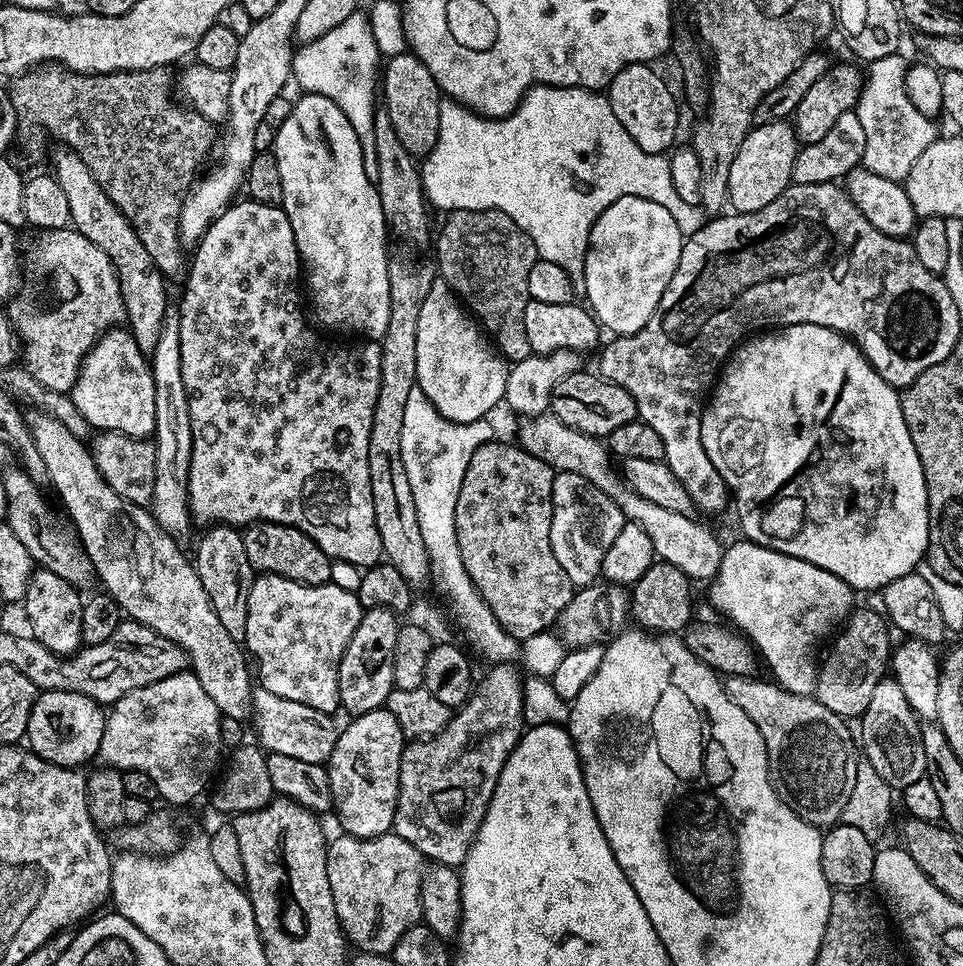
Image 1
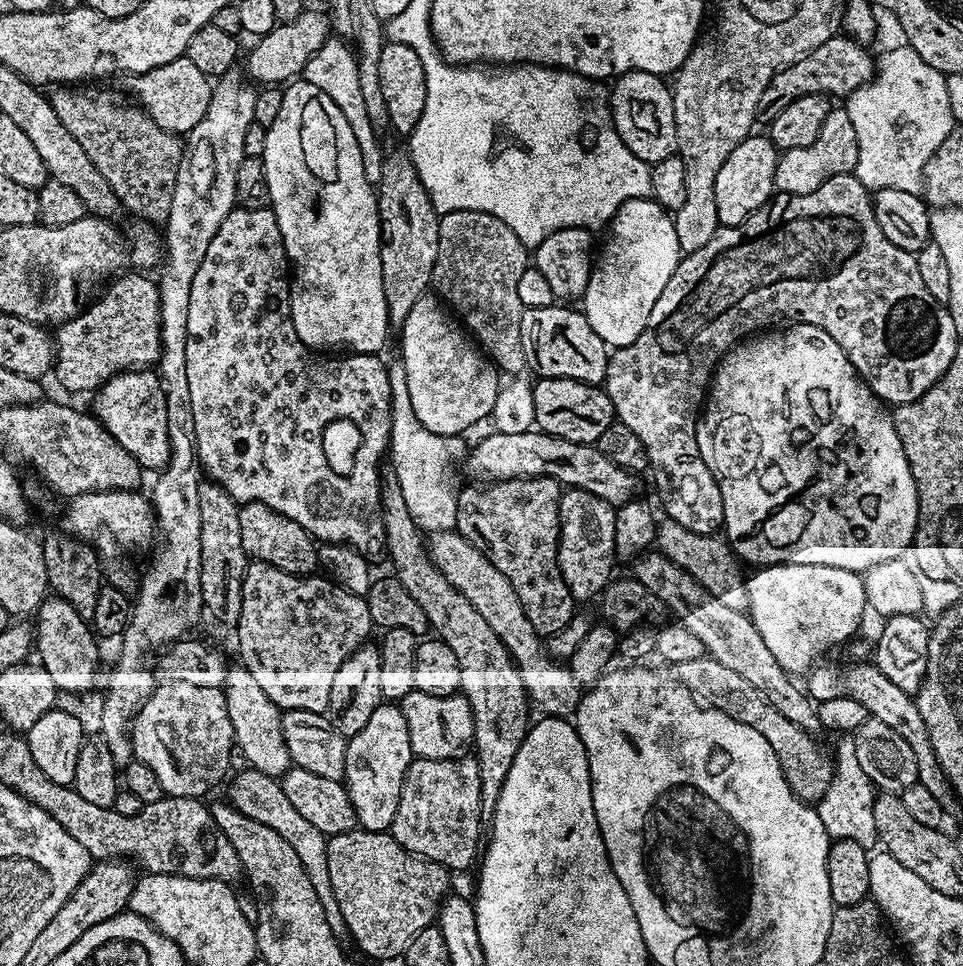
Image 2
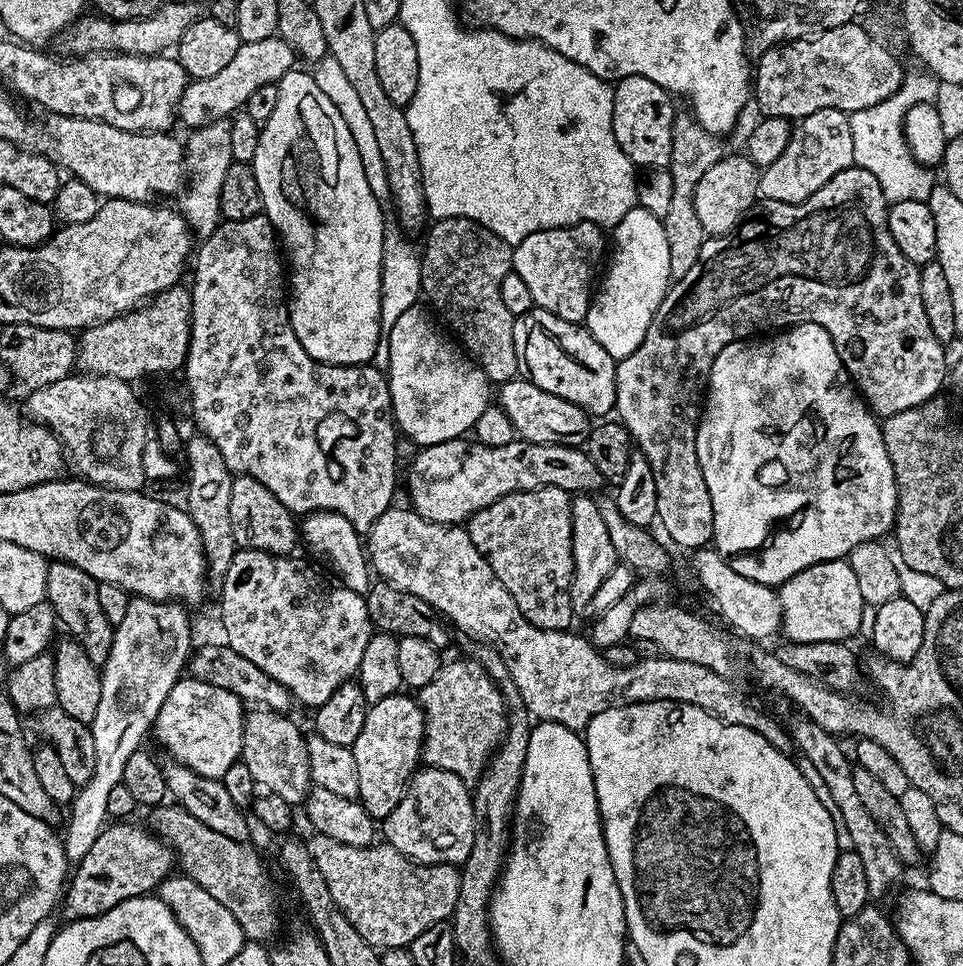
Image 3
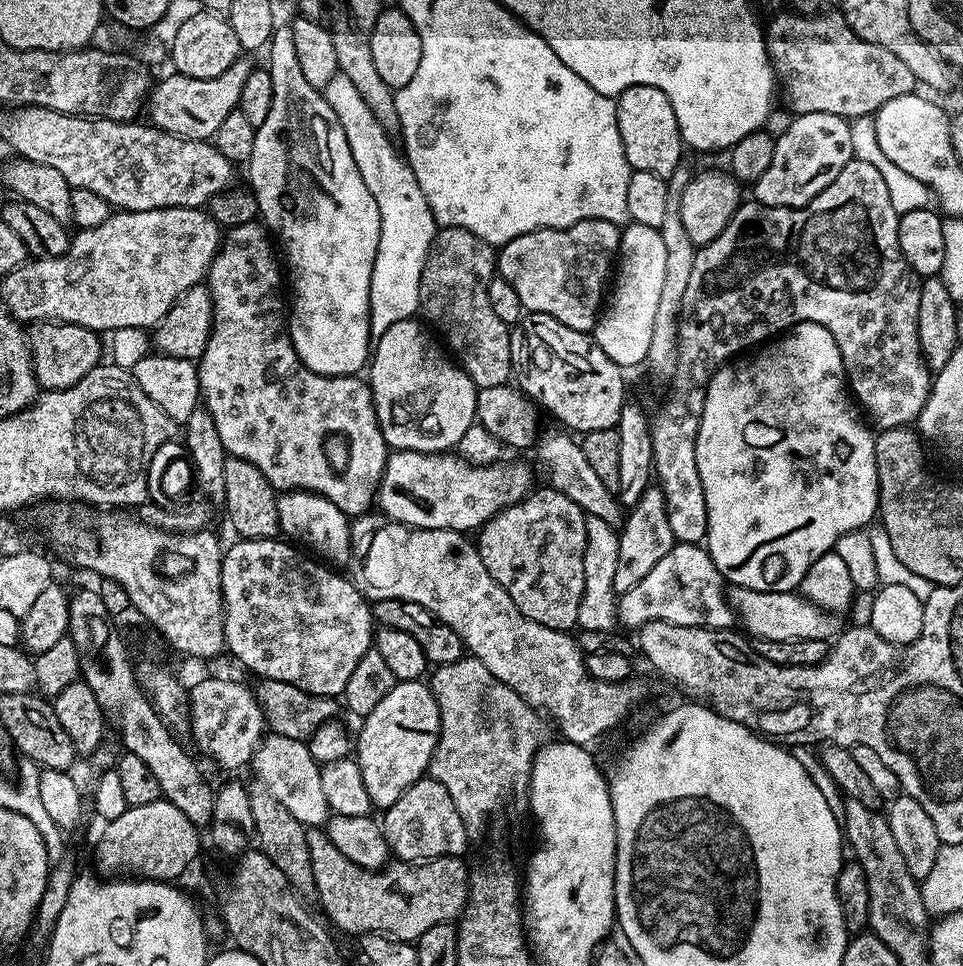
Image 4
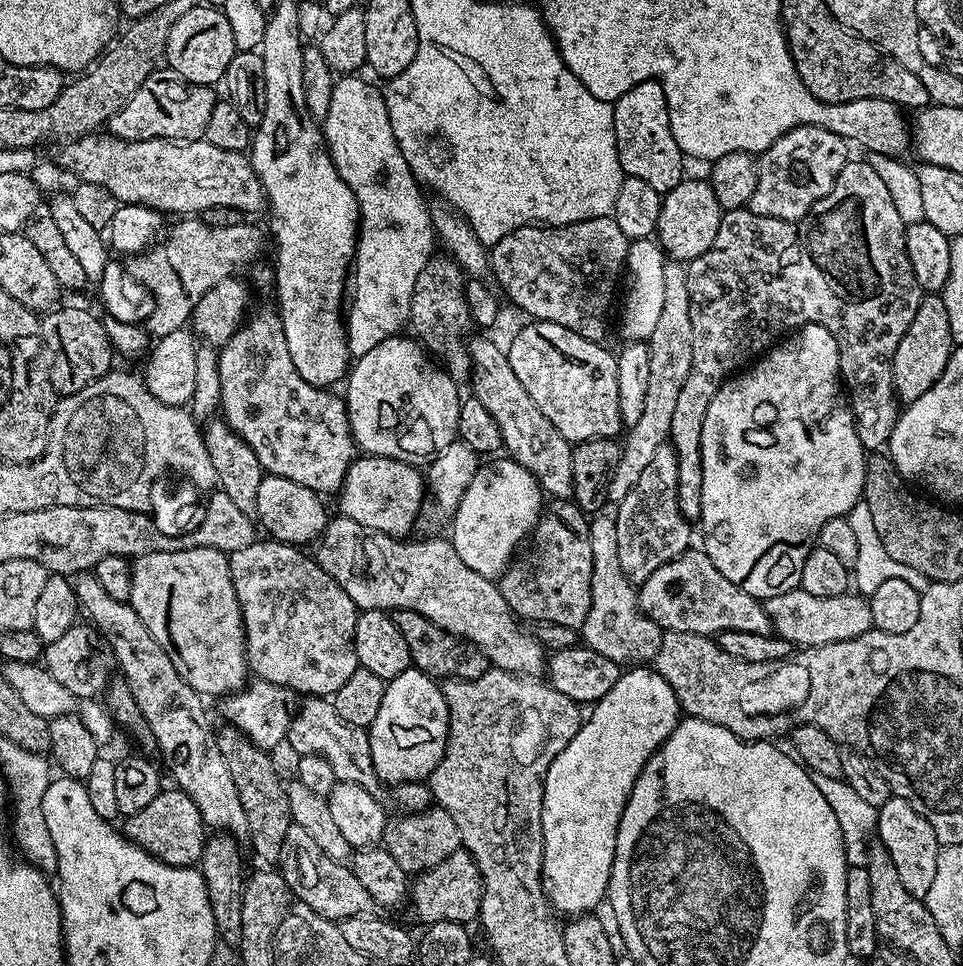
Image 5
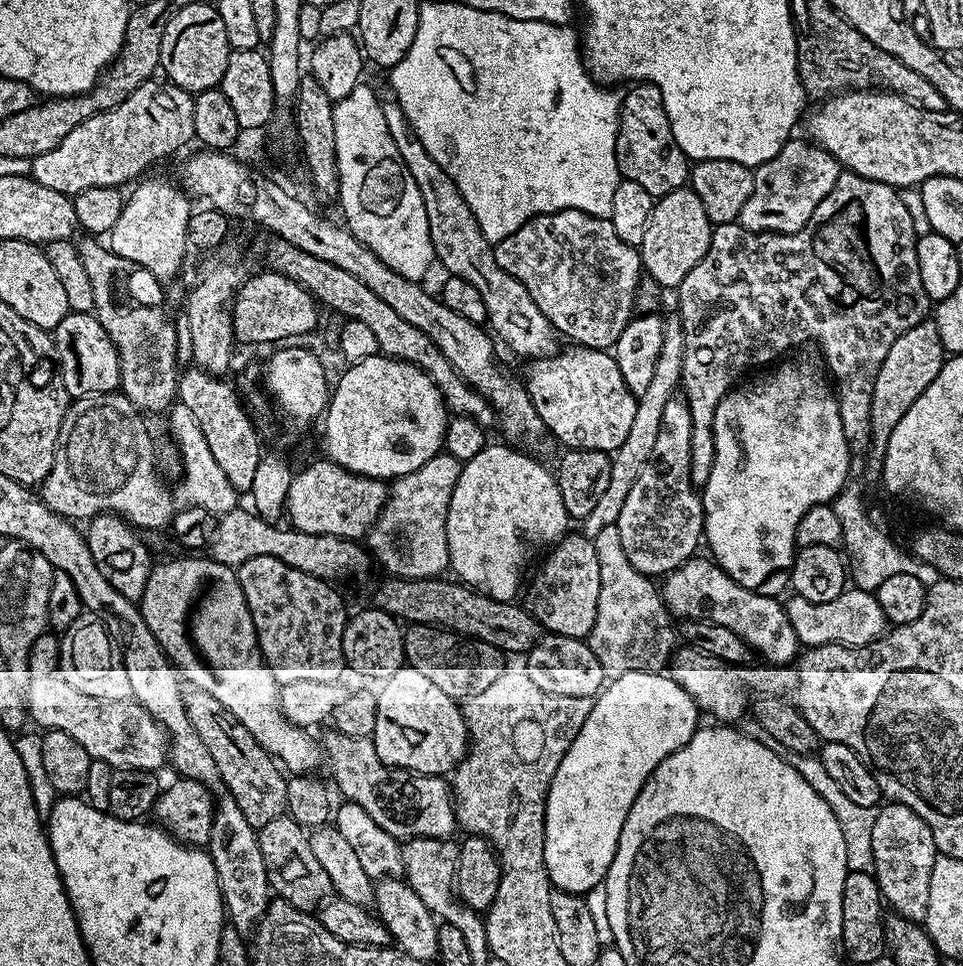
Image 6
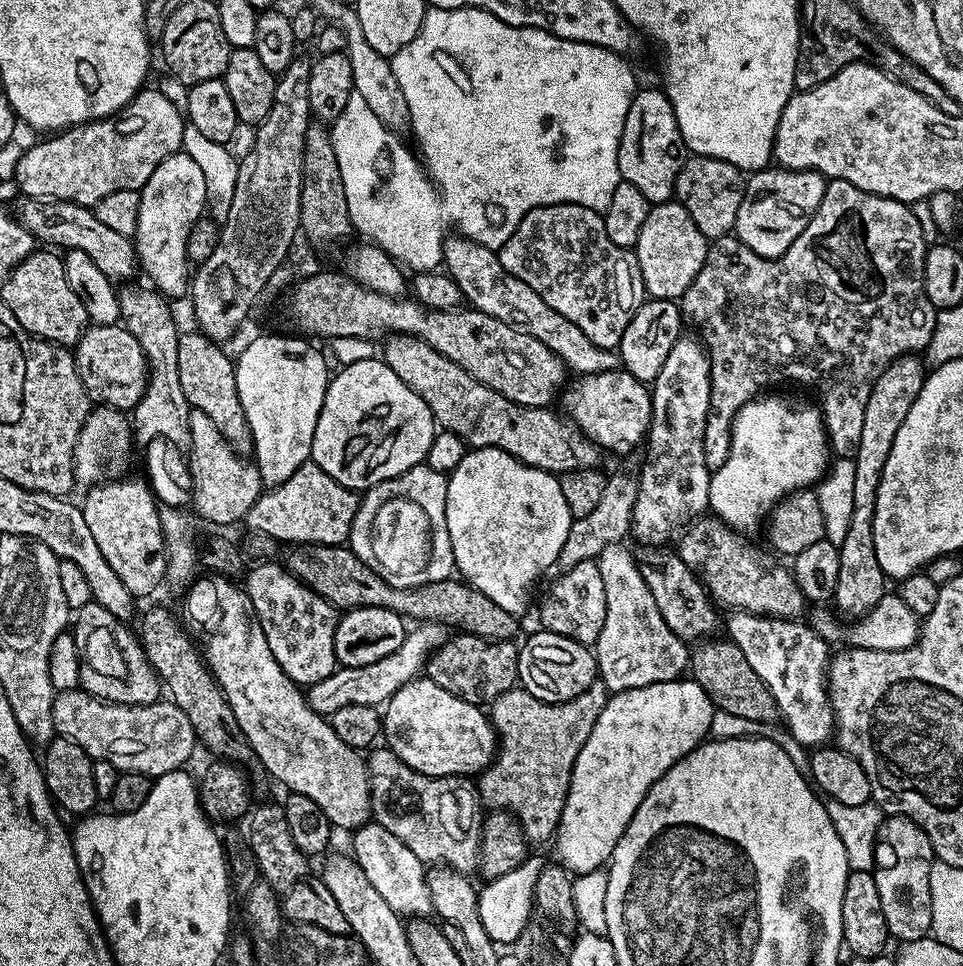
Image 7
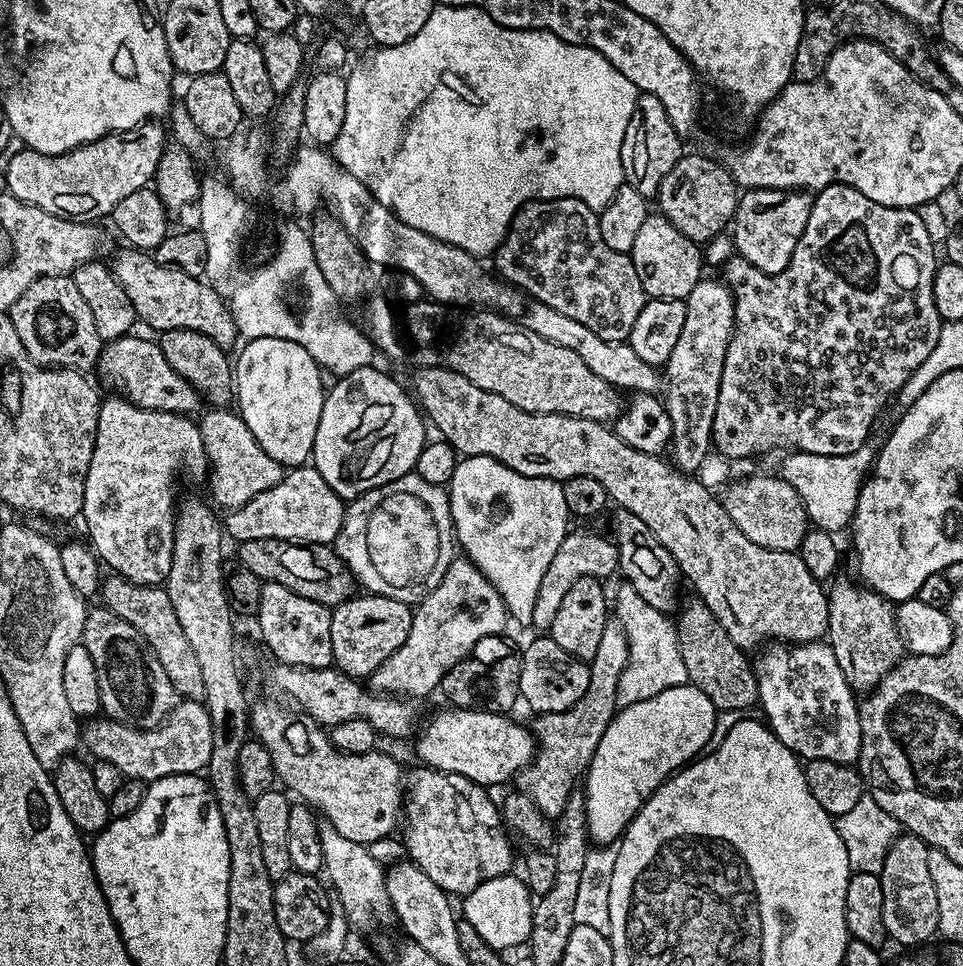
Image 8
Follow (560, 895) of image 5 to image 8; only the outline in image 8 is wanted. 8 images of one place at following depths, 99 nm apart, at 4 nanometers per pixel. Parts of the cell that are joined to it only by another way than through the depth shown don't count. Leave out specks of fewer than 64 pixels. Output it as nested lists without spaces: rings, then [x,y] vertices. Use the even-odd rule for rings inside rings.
[[[689,683],[662,690],[662,694],[646,698],[646,702],[634,702],[634,706],[617,711],[606,726],[606,734],[602,734],[602,742],[598,742],[598,750],[594,750],[594,758],[588,763],[588,771],[582,780],[588,835],[597,845],[608,846],[619,841],[629,822],[654,790],[658,790],[660,784],[685,764],[691,764],[712,744],[717,711],[710,698]]]

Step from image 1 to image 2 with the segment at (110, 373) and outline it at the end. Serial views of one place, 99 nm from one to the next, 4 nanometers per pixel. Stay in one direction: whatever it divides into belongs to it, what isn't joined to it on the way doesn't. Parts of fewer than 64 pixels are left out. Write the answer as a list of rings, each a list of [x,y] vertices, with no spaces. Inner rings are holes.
[[[137,369],[120,372],[101,385],[93,399],[95,399],[94,409],[92,409],[93,415],[114,437],[115,441],[139,462],[143,469],[150,468],[156,472],[168,464],[170,450],[169,431],[166,430],[166,400],[164,388],[161,386],[159,375],[155,371]]]

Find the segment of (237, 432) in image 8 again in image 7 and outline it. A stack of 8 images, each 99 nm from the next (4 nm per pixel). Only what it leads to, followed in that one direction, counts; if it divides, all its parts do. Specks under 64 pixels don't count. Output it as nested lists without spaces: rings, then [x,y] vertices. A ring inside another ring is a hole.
[[[191,409],[189,426],[193,439],[190,460],[194,465],[195,515],[201,521],[209,520],[212,524],[236,524],[239,520],[241,523],[262,491],[255,463],[233,452],[228,440],[218,434],[218,426],[214,426],[214,422],[210,422],[210,418],[202,414],[202,410]]]

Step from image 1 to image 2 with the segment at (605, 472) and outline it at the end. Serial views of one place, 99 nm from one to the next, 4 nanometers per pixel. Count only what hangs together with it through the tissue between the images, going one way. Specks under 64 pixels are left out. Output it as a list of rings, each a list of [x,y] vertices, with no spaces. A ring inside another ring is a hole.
[[[664,518],[659,521],[656,529],[655,547],[666,558],[670,558],[670,562],[682,566],[686,574],[690,574],[701,586],[710,590],[714,598],[720,599],[733,610],[745,611],[748,606],[748,585],[745,573],[740,573],[741,565],[731,547],[723,539],[720,539],[721,541],[716,539],[720,538],[715,535],[694,534],[694,530],[686,530],[686,526],[680,526],[678,522]]]

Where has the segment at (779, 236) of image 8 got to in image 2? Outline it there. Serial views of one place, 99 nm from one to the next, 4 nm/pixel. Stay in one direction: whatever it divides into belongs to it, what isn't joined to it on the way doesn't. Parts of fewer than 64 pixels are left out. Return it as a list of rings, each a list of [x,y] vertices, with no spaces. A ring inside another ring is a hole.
[[[833,107],[828,113],[822,130],[818,130],[818,138],[810,142],[810,146],[790,149],[780,156],[776,167],[776,192],[785,192],[791,196],[810,194],[822,186],[822,182],[830,182],[838,174],[855,173],[858,162],[858,134],[854,134],[854,122],[850,122],[847,107]]]

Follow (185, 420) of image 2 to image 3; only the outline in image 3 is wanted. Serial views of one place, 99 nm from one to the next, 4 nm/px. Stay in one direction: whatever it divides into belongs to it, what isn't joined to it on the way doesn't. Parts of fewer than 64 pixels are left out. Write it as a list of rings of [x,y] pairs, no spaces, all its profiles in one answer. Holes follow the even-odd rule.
[[[219,120],[201,128],[191,129],[186,139],[186,190],[178,196],[178,211],[187,222],[189,229],[203,238],[214,234],[217,224],[221,223],[220,207],[222,206],[222,182],[226,170],[232,165],[230,150],[230,123]],[[132,596],[122,622],[114,626],[112,645],[102,665],[100,681],[102,698],[90,725],[94,734],[94,774],[73,795],[68,829],[62,832],[64,852],[69,861],[86,858],[100,831],[109,823],[106,802],[114,786],[122,784],[122,770],[130,754],[141,751],[144,739],[153,731],[158,710],[166,702],[166,694],[185,675],[188,661],[194,651],[192,620],[183,603],[147,600]]]

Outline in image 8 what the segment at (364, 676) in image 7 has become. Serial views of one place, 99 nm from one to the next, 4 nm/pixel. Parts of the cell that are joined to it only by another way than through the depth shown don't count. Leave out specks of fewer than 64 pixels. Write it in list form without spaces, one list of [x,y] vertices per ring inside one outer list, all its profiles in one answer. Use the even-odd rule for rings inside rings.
[[[467,558],[453,559],[442,582],[415,605],[406,642],[367,677],[367,687],[377,694],[401,698],[435,693],[450,666],[465,659],[479,640],[498,635],[507,624],[510,624],[508,607],[498,590]]]

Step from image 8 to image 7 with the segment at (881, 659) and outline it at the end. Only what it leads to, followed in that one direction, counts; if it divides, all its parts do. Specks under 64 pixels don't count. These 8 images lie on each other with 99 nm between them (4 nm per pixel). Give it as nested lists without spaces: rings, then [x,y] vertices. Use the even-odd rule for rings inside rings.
[[[919,355],[899,356],[894,363],[886,366],[878,382],[874,382],[870,402],[866,402],[862,438],[854,457],[854,511],[850,513],[850,526],[846,526],[846,538],[842,538],[838,546],[838,586],[832,595],[834,604],[848,618],[863,616],[886,594],[886,577],[882,566],[878,566],[878,554],[874,554],[874,502],[878,498],[878,482],[882,482],[882,470],[886,466],[886,458],[890,458],[894,437],[902,427],[906,414],[910,414],[910,406],[914,406],[914,398],[918,398],[918,390],[922,390],[925,375],[926,364]]]

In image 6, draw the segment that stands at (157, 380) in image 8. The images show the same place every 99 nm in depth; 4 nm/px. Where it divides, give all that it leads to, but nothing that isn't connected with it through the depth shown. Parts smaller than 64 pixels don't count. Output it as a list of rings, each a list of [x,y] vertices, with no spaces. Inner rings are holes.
[[[69,310],[66,318],[62,318],[54,329],[54,339],[60,377],[69,397],[89,396],[92,392],[114,392],[121,387],[118,350],[92,312]]]

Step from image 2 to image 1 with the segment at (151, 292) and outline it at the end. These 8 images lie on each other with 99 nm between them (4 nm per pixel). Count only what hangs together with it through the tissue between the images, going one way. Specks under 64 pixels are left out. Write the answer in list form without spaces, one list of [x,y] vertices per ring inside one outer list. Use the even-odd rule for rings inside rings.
[[[69,226],[58,230],[37,231],[36,236],[22,248],[22,285],[18,293],[7,301],[8,320],[16,332],[16,339],[22,345],[22,364],[39,383],[50,391],[71,393],[83,366],[84,357],[95,346],[110,326],[125,323],[124,299],[118,282],[118,274],[82,233]]]

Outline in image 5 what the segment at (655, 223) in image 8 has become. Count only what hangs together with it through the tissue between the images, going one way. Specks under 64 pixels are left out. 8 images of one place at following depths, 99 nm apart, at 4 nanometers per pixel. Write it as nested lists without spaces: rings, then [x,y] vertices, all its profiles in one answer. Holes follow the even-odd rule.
[[[685,178],[674,190],[663,193],[662,210],[658,214],[658,226],[654,236],[665,257],[670,260],[691,262],[706,254],[718,234],[722,209],[709,181]]]

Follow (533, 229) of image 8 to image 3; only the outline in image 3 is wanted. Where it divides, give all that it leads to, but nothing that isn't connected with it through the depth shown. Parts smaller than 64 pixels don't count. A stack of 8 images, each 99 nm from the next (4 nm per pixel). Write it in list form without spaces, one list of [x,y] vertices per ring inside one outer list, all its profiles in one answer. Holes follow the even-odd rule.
[[[578,222],[565,228],[538,230],[522,238],[522,242],[512,248],[512,271],[522,278],[522,282],[526,282],[535,307],[558,318],[566,318],[566,322],[584,324],[588,319],[594,285],[605,256],[605,229],[599,224]]]

